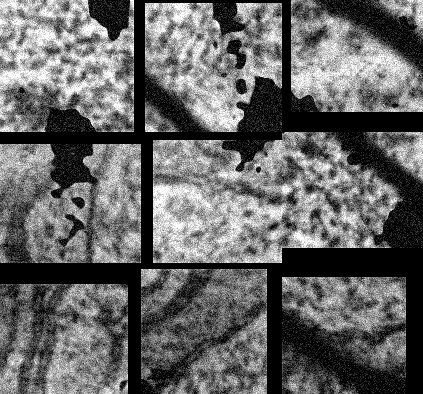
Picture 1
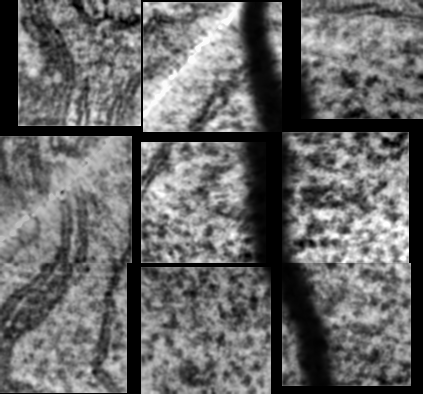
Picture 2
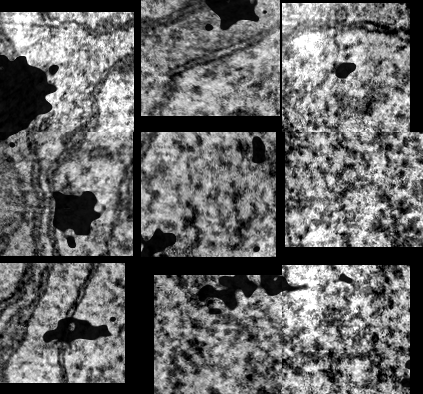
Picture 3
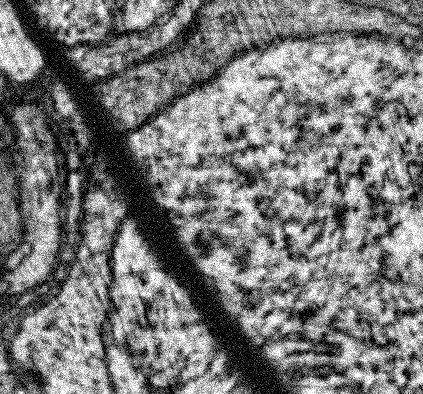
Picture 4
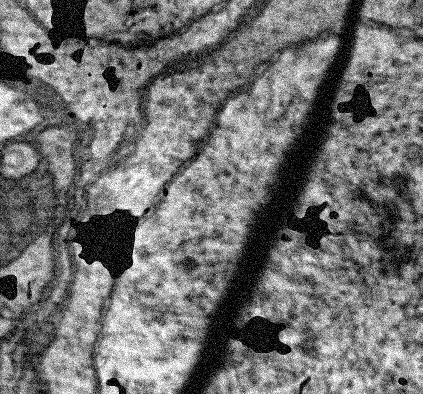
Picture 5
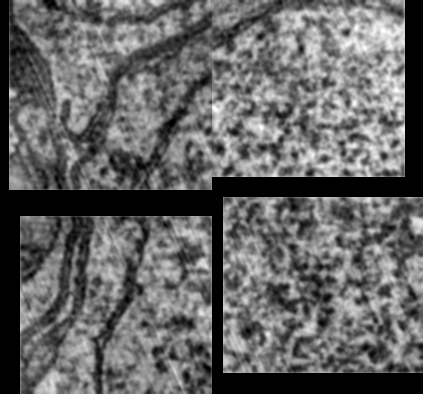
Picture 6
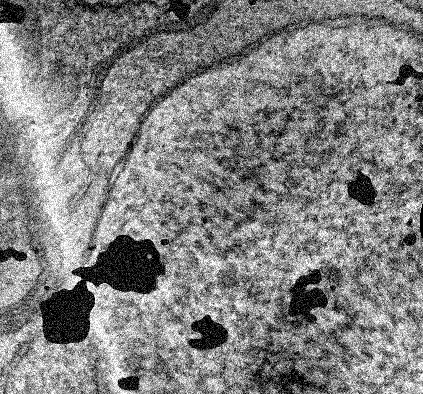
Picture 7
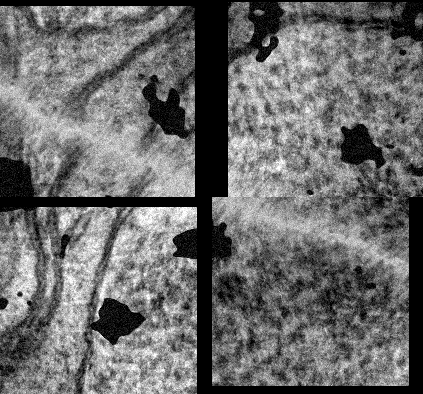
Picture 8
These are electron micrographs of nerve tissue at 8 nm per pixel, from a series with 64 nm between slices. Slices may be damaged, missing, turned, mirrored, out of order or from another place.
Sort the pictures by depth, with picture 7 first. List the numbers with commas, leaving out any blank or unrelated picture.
7, 4, 8, 2, 1, 6, 3, 5

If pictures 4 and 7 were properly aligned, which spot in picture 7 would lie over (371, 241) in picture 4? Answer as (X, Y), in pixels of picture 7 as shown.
(383, 209)

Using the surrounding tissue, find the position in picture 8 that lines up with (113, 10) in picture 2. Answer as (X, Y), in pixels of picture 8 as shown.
(65, 21)

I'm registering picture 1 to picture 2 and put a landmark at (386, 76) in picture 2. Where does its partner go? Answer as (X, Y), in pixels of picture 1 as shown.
(226, 250)

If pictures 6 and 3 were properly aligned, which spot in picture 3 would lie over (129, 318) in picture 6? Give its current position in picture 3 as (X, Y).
(91, 294)

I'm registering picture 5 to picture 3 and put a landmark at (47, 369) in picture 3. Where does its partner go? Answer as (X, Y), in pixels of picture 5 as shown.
(79, 369)

